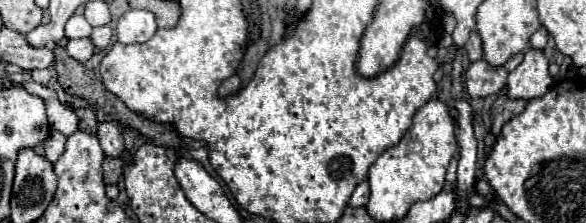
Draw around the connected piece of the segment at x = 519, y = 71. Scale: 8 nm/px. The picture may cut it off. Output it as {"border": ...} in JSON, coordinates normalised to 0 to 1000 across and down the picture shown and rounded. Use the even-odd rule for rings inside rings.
{"border":[[[901,211],[894,274],[867,336],[867,435],[874,444],[915,444],[925,435],[942,381],[935,327],[935,265],[928,229]]]}

